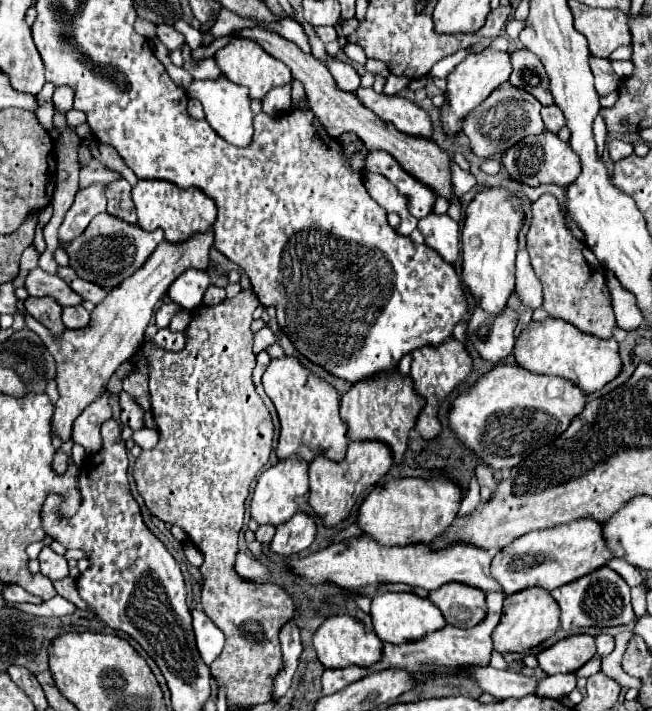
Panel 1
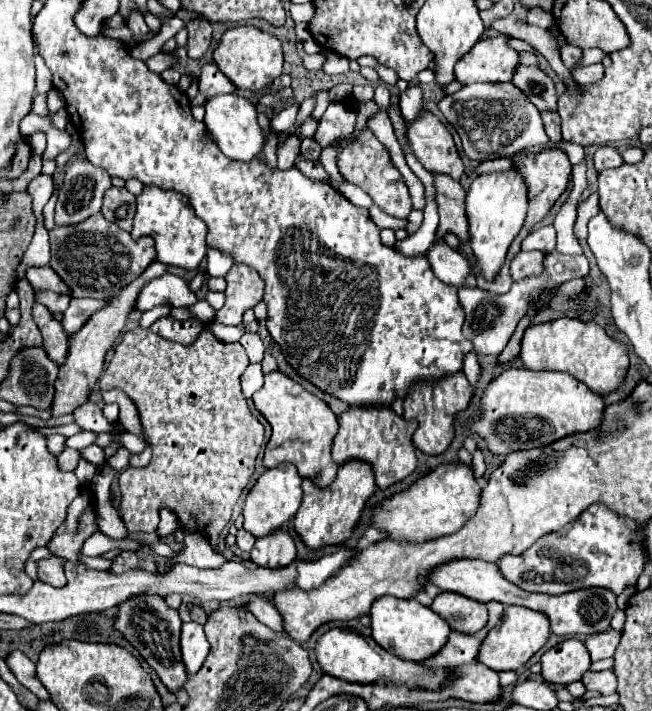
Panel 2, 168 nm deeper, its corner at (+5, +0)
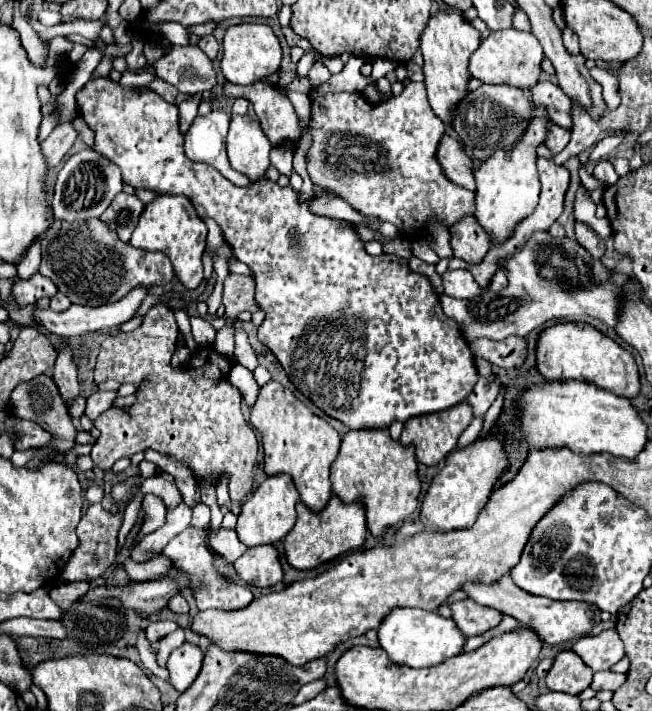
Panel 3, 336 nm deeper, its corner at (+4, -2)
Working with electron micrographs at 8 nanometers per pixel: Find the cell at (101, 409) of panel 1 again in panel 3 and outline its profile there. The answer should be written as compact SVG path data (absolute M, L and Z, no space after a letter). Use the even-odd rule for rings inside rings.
M97 391L97 393L93 393L93 395L87 399L85 415L95 421L101 413L105 413L105 411L113 405L115 397L117 397L117 391Z

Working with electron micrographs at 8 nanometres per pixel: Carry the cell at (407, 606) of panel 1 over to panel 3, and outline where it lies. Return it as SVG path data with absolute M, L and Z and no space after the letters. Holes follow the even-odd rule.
M395 609L379 627L379 645L397 665L407 667L433 667L443 663L449 657L455 657L463 651L465 645L463 631L455 625L453 619L445 619L439 613L429 613L423 609Z

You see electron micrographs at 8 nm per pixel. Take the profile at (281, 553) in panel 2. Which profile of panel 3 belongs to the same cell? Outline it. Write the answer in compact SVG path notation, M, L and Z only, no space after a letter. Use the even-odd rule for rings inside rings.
M253 547L247 549L245 555L241 555L235 563L233 563L237 575L255 587L273 587L283 579L283 569L279 563L279 555L275 551L275 547Z

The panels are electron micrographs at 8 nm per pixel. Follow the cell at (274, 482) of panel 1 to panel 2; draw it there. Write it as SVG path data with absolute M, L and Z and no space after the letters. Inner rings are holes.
M280 463L272 469L266 469L256 485L248 491L244 501L244 529L254 533L254 537L262 537L272 533L274 529L284 527L290 519L294 519L302 501L302 477L292 463Z

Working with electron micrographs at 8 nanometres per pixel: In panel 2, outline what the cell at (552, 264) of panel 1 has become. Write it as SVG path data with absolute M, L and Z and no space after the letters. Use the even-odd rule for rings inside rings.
M520 251L510 265L514 277L540 277L544 273L544 253L542 251Z

